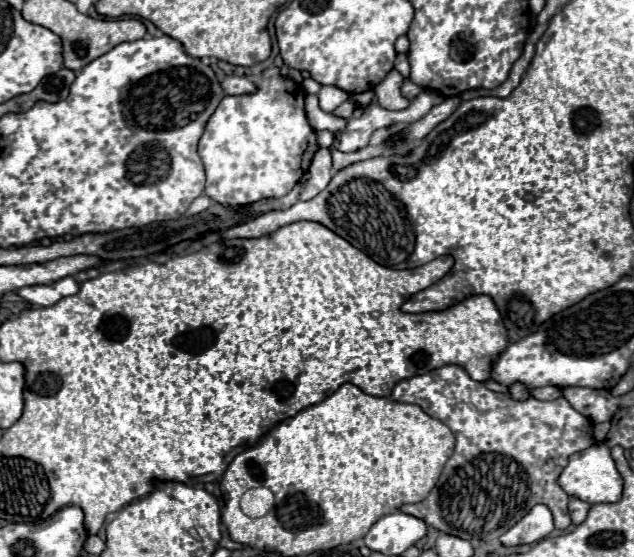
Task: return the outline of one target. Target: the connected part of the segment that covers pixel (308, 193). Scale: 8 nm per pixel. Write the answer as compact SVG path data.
M319 147L310 164L310 179L300 192L300 199L308 201L324 190L332 179L332 157L330 149Z

